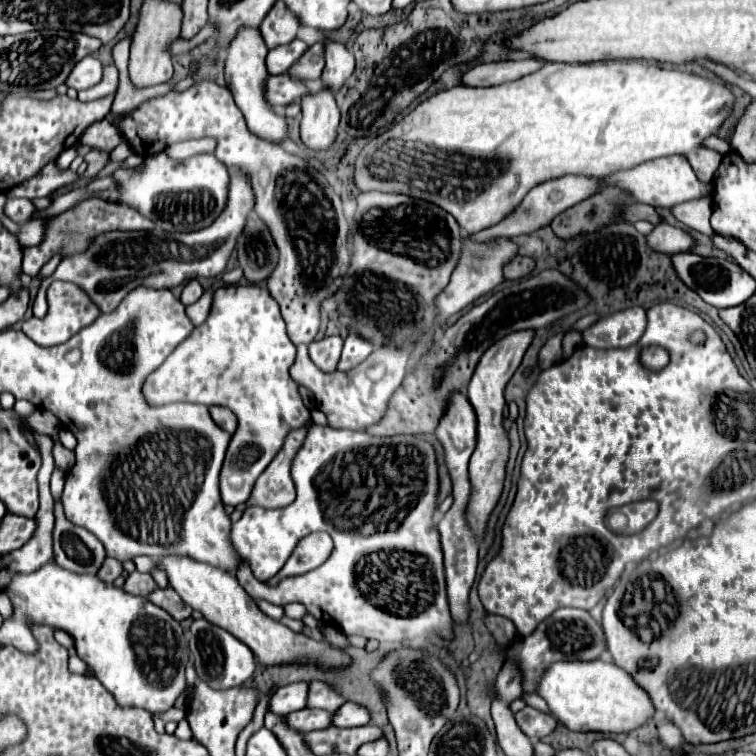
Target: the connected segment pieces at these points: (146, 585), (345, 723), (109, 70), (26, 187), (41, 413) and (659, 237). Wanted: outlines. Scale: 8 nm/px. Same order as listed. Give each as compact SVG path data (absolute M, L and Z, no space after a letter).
M134 571L132 575L128 575L126 579L126 585L124 585L124 591L126 593L132 593L132 595L150 595L150 591L154 591L158 585L156 581L152 579L150 573L140 573L140 571Z
M344 703L334 713L334 725L336 727L360 727L370 723L370 711L358 703Z
M108 65L104 69L104 79L96 85L96 87L90 87L86 91L80 91L78 93L78 99L80 101L94 101L94 99L102 99L110 93L114 93L118 87L118 69L114 65Z
M54 163L46 165L36 177L16 185L14 189L10 189L6 193L8 199L16 199L16 197L24 197L24 199L38 199L38 197L48 197L52 191L56 191L58 187L70 185L79 178L79 174L70 169L56 169Z
M36 409L30 417L30 427L42 435L50 435L50 437L56 437L58 435L58 429L60 429L60 421L56 419L56 415L52 415L52 411L46 411L46 409Z
M660 223L646 235L646 243L650 249L654 249L658 253L676 255L676 253L684 253L690 249L692 237L678 227Z

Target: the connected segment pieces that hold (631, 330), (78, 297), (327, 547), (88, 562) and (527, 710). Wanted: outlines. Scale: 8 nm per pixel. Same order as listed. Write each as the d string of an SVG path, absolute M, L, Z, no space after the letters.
M630 307L598 319L592 327L582 331L582 341L592 347L612 349L636 345L646 329L646 311L642 307Z
M54 281L48 289L48 313L46 313L46 317L44 319L32 317L32 319L24 321L22 331L26 331L26 335L42 347L60 345L60 343L66 343L72 335L76 335L82 327L88 327L98 315L100 315L100 309L88 299L88 295L80 287L76 287L72 283L64 283L64 281Z
M320 532L317 536L312 535L307 535L299 541L284 567L268 583L274 585L285 578L284 569L288 563L296 565L292 571L294 575L301 575L320 566L328 559L333 549L332 538L326 532Z
M54 505L54 561L74 573L96 575L106 559L104 545L84 527L72 525L62 515L62 505Z
M528 705L522 711L514 713L514 719L518 727L524 731L524 735L528 735L530 739L542 739L544 735L550 735L558 725L558 721L550 713L538 711Z

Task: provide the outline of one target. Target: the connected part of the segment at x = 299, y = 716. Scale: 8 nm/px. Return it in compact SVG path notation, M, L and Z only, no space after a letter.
M306 707L302 711L294 711L292 715L288 715L288 723L302 733L316 731L316 729L326 729L326 727L332 725L332 713L324 711L324 709Z

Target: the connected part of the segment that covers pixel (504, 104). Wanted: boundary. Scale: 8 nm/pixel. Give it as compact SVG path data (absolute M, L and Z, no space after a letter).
M614 59L614 61L596 61L596 63L580 63L580 65L570 65L570 63L546 63L540 71L526 75L518 81L510 81L504 85L496 87L486 87L486 89L476 89L476 87L454 87L444 93L438 93L418 105L414 111L410 111L402 121L394 123L388 131L372 139L360 153L356 161L356 183L362 191L388 191L388 193L404 193L416 199L424 199L436 205L442 205L448 213L452 213L458 221L458 225L468 231L468 233L478 233L486 227L492 227L504 219L508 209L516 207L524 195L538 183L544 183L548 179L562 177L566 173L574 175L590 175L590 177L602 177L608 175L608 171L618 171L618 169L628 169L638 163L658 159L664 155L694 155L700 149L708 149L702 145L702 141L710 135L716 135L718 129L726 123L726 119L732 113L732 107L736 103L736 97L730 89L728 83L716 81L714 77L706 75L696 75L688 71L678 71L678 69L666 69L658 63L650 63L646 59Z

